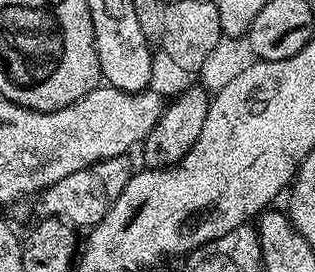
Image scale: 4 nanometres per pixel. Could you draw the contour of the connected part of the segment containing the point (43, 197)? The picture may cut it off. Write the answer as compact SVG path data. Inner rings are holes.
M128 155L116 156L95 162L83 170L75 170L75 174L67 174L67 178L59 178L50 188L40 193L37 204L37 216L52 218L72 224L78 230L88 230L100 222L103 214L111 210L115 198L123 194L123 186L132 178L134 165L129 165Z

